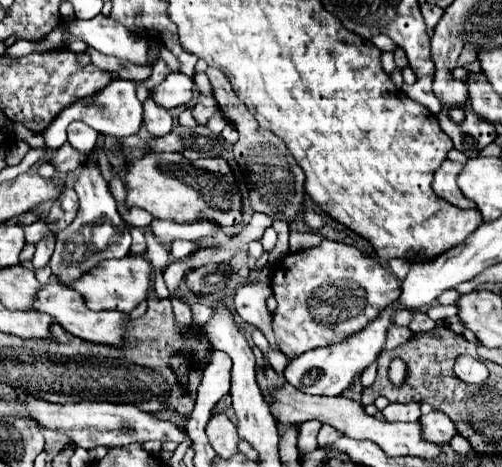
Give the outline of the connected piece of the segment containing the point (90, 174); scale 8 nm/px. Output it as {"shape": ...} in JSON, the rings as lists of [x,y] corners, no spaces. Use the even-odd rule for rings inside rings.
{"shape":[[[87,163],[87,167],[81,169],[81,175],[75,183],[75,191],[77,191],[79,203],[81,203],[79,213],[67,229],[63,229],[55,235],[57,237],[55,251],[49,261],[53,277],[61,285],[71,285],[71,283],[79,281],[85,273],[95,269],[95,265],[99,265],[99,261],[121,259],[121,257],[129,255],[129,245],[131,245],[129,229],[117,213],[115,199],[109,193],[109,183],[101,177],[99,169],[93,163]]]}

